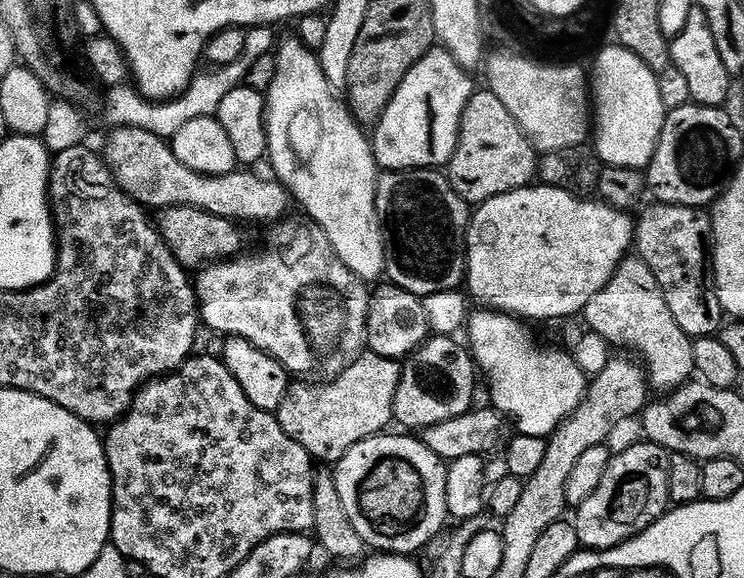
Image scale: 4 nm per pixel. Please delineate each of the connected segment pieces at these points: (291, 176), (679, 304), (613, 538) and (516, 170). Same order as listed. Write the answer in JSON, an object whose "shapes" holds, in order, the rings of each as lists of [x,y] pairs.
{"shapes":[[[[288,34],[284,41],[282,39],[275,45],[274,55],[276,65],[274,66],[274,82],[270,82],[266,93],[266,107],[264,109],[264,129],[268,135],[268,151],[266,153],[267,163],[272,163],[275,179],[279,180],[288,189],[291,197],[305,208],[307,219],[316,224],[326,234],[334,254],[342,258],[342,262],[355,276],[359,276],[365,282],[372,282],[384,271],[384,235],[380,229],[380,220],[376,217],[376,177],[378,175],[378,165],[376,159],[372,157],[372,146],[365,129],[361,127],[355,116],[346,107],[345,101],[340,100],[334,91],[332,84],[326,78],[326,74],[320,65],[319,55],[313,49],[307,48],[294,34]]],[[[649,203],[649,208],[634,220],[634,252],[650,266],[662,298],[666,298],[666,307],[674,314],[674,322],[690,338],[711,337],[719,333],[726,313],[718,302],[716,288],[710,275],[710,253],[712,251],[712,218],[703,208],[678,206],[677,204]]],[[[643,442],[644,444],[632,444],[624,448],[620,453],[613,455],[608,460],[598,486],[594,486],[593,492],[580,504],[575,505],[574,523],[576,533],[581,545],[589,548],[613,548],[622,542],[626,542],[631,536],[637,536],[646,526],[653,524],[659,516],[663,516],[669,507],[668,487],[666,486],[666,470],[662,463],[662,449],[657,444]]],[[[473,91],[462,110],[456,148],[446,165],[446,175],[455,192],[464,200],[479,202],[512,188],[523,188],[537,175],[537,161],[537,149],[514,122],[510,110],[498,102],[493,92]]]]}

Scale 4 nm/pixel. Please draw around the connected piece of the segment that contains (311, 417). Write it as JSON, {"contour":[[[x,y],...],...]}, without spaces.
{"contour":[[[364,350],[312,396],[312,404],[304,408],[301,420],[283,421],[284,429],[291,432],[298,443],[307,450],[316,462],[335,462],[358,442],[367,436],[385,431],[393,419],[392,399],[400,381],[401,365],[395,359],[379,356],[371,350]]]}

